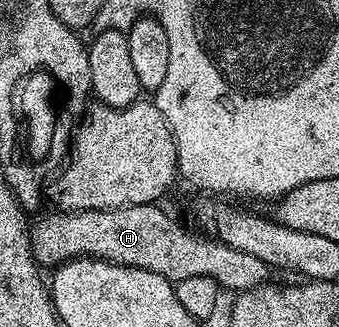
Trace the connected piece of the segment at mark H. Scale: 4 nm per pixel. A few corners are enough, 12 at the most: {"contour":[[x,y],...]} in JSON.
{"contour":[[153,204],[33,221],[39,265],[79,256],[231,293],[272,268]]}

